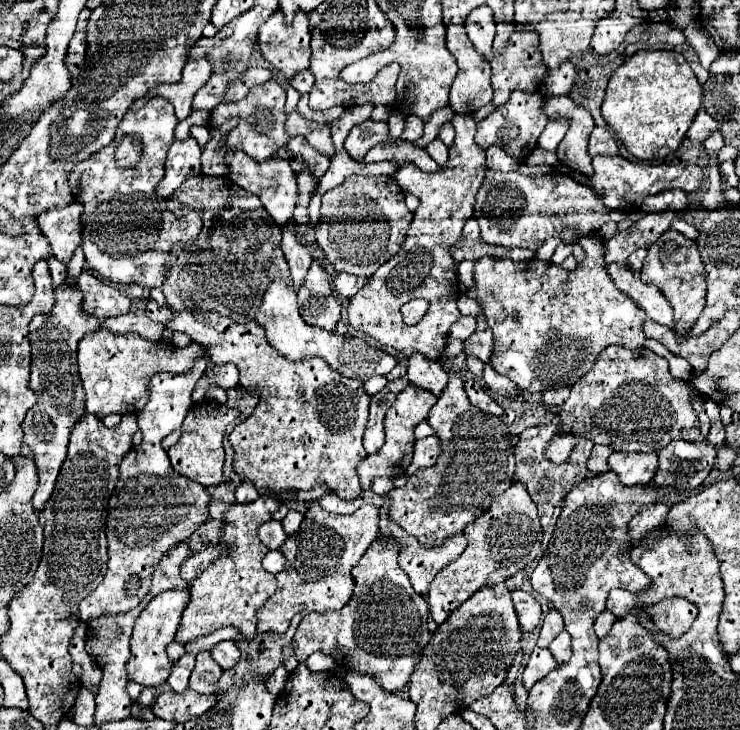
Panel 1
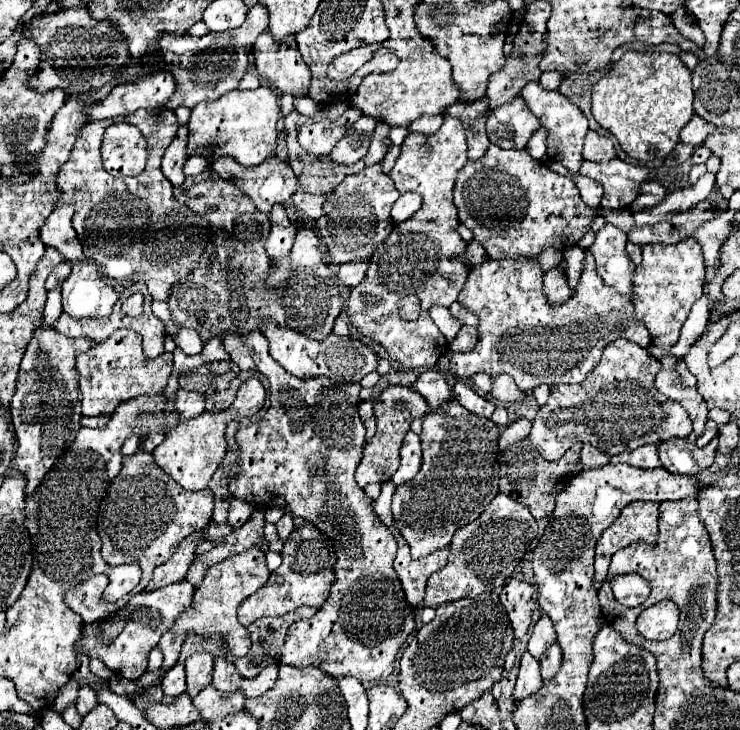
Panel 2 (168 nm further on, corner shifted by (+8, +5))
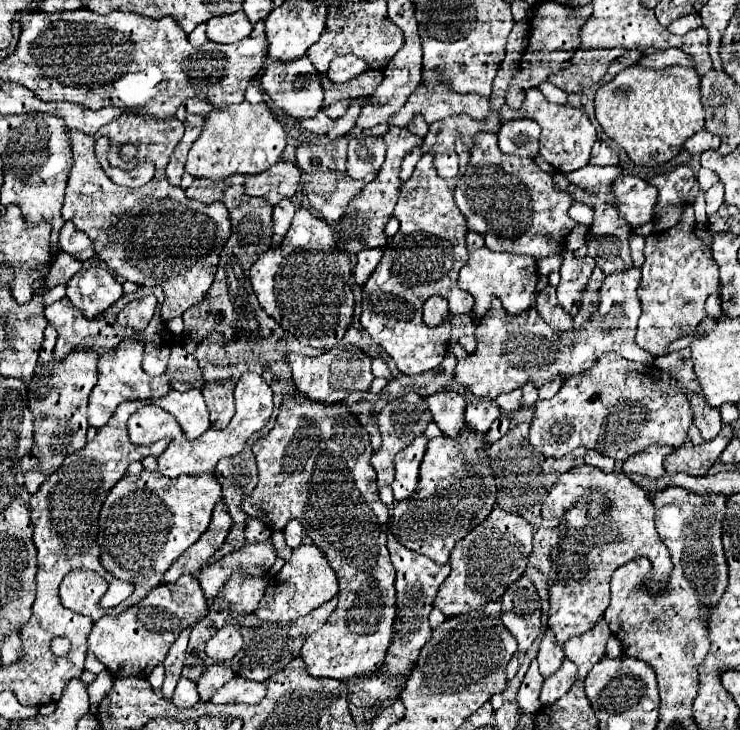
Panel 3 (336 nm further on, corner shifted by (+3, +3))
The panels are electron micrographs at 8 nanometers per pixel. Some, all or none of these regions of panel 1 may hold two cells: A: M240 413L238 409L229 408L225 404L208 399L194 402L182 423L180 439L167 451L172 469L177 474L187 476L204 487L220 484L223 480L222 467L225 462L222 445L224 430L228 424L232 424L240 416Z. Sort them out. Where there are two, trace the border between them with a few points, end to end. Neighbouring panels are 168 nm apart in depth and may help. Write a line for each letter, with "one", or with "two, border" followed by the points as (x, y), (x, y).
A: one

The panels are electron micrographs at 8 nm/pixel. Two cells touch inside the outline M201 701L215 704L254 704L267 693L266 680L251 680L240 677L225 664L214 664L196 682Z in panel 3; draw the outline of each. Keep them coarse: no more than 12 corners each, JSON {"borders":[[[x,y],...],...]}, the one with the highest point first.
{"borders":[[[214,664],[197,680],[201,701],[236,676],[225,664]],[[236,675],[218,688],[215,704],[254,704],[266,680]]]}

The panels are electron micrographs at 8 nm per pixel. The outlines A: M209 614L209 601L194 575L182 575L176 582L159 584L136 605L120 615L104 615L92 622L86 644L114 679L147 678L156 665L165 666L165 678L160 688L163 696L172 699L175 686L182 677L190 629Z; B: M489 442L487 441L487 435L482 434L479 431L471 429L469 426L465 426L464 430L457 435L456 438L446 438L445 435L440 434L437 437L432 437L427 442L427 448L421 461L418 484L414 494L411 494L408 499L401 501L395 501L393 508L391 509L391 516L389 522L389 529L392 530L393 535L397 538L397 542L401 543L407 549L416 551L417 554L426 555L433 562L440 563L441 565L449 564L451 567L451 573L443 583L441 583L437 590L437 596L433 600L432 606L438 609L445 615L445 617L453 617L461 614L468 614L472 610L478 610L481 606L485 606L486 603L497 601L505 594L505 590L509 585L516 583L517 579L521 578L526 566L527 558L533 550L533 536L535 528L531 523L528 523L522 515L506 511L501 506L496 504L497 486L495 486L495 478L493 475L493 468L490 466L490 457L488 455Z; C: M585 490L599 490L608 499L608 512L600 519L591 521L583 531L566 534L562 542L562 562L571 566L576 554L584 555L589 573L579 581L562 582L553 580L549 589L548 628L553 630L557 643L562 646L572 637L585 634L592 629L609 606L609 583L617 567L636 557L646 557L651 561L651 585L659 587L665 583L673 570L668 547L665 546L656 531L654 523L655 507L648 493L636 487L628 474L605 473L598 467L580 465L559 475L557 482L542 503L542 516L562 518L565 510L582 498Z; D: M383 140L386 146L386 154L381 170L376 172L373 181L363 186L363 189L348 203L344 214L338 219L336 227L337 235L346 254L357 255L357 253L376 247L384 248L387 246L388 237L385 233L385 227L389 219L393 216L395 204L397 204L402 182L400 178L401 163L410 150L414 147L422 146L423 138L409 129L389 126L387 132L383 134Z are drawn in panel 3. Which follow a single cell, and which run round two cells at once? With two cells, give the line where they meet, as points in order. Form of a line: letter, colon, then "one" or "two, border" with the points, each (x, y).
A: two, border (192, 626), (186, 626), (178, 634), (171, 643), (162, 663)
B: two, border (496, 505), (485, 518), (455, 544), (450, 551), (448, 563)
C: one
D: one

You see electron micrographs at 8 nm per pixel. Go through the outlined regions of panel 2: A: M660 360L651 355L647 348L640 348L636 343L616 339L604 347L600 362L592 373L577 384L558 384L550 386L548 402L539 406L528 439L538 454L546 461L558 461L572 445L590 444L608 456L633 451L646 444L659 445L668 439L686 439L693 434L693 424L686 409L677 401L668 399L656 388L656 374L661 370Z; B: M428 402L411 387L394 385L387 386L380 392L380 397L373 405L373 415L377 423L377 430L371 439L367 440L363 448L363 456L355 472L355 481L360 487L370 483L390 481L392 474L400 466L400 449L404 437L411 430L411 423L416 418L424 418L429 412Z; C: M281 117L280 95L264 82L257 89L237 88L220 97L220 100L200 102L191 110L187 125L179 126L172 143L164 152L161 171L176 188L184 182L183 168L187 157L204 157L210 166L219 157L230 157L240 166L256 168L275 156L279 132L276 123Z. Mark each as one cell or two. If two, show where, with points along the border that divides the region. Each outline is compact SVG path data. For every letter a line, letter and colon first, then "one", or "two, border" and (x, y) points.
A: one
B: one
C: two, border (187, 125), (187, 143), (184, 149), (187, 156)

